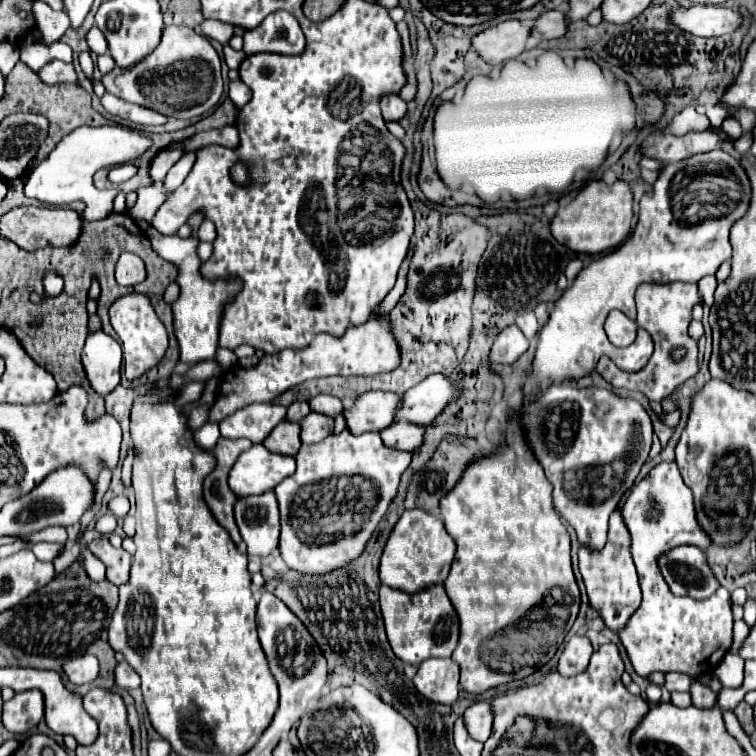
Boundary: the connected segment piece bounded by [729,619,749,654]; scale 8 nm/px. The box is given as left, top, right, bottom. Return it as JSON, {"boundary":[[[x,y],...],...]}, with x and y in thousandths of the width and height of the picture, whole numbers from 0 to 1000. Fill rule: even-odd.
{"boundary":[[[983,819],[971,821],[970,839],[971,844],[964,862],[975,865],[979,854],[981,854],[981,849],[984,849],[987,841],[991,839],[991,831]]]}

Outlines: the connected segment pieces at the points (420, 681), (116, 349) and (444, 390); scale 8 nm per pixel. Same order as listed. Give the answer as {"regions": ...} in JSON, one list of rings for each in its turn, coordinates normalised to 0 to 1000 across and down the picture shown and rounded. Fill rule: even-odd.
{"regions":[[[[595,870],[561,873],[545,902],[558,921],[579,931],[598,931],[608,918],[606,881]]],[[[127,439],[114,447],[108,463],[108,481],[119,511],[132,521],[143,524],[159,508],[161,460],[138,439]]],[[[585,495],[566,497],[553,511],[532,521],[532,537],[521,550],[526,556],[542,556],[545,561],[569,561],[585,545],[585,540],[606,524],[606,513]]]]}

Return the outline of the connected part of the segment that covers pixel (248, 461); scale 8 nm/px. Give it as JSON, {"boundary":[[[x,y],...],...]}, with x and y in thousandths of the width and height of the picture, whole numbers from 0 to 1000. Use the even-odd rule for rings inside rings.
{"boundary":[[[336,587],[331,595],[315,603],[304,622],[302,640],[312,656],[331,656],[362,648],[378,630],[392,622],[386,603],[354,598],[347,587]]]}

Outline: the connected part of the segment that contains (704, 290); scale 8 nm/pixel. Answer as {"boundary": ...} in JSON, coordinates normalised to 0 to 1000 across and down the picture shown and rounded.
{"boundary":[[[931,365],[926,373],[923,373],[923,381],[926,381],[926,389],[929,389],[929,397],[934,405],[939,405],[944,399],[944,384],[947,384],[947,365]]]}

